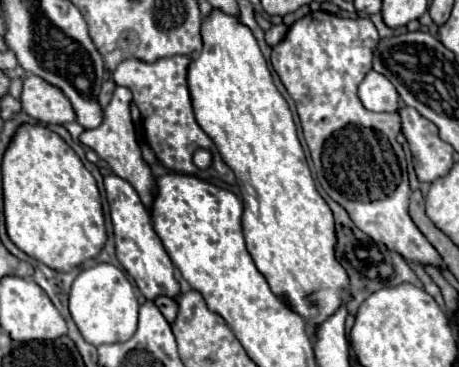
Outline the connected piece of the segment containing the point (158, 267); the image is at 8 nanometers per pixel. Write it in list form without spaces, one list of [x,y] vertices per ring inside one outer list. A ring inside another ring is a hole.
[[[117,175],[105,177],[105,191],[107,191],[109,207],[111,207],[117,259],[123,265],[123,269],[135,279],[139,291],[149,301],[155,301],[157,297],[171,297],[171,299],[179,297],[181,295],[181,283],[177,277],[177,269],[175,269],[169,253],[165,251],[159,235],[153,231],[149,211],[141,203],[137,191],[125,179],[121,179]]]

